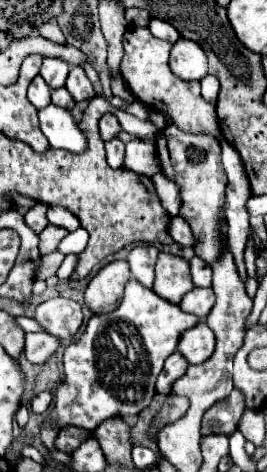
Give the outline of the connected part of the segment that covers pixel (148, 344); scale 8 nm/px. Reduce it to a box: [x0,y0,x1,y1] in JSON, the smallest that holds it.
[40,279,200,449]

